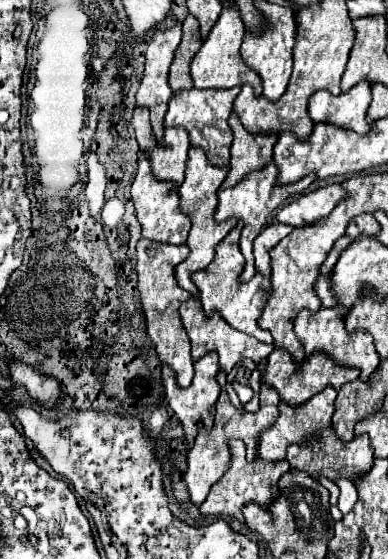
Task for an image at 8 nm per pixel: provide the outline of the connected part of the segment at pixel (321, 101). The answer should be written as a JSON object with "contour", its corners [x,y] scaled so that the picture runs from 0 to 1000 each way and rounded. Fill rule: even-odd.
{"contour":[[[923,147],[897,165],[856,172],[845,161],[820,161],[799,172],[799,211],[809,218],[851,218],[861,225],[902,229],[923,240],[948,240],[954,222],[943,197],[959,182],[954,147]]]}

